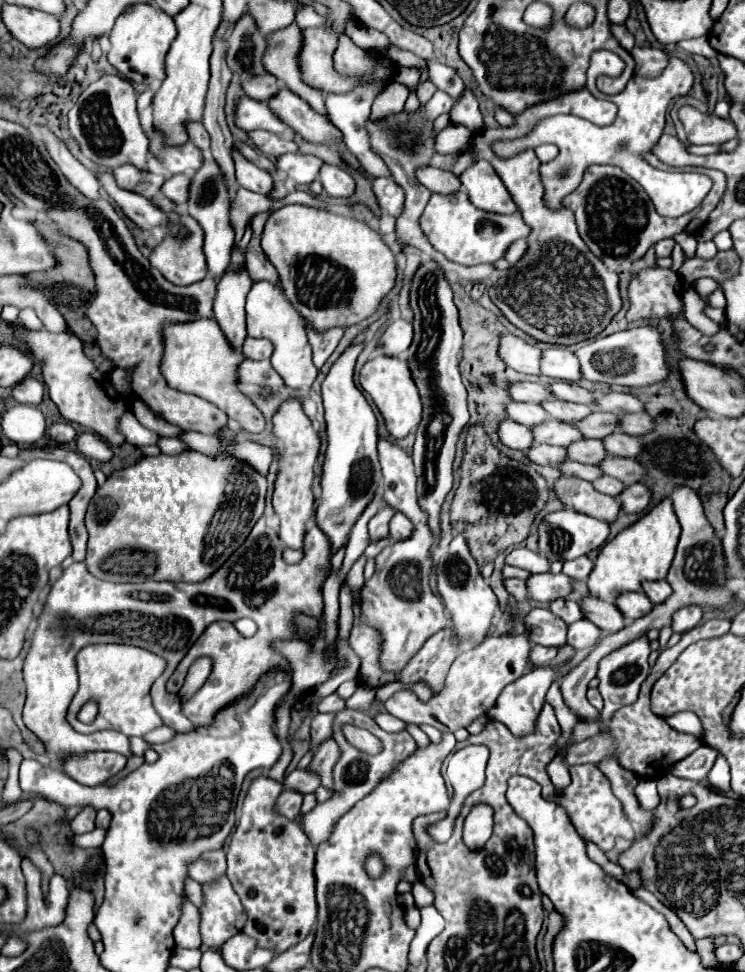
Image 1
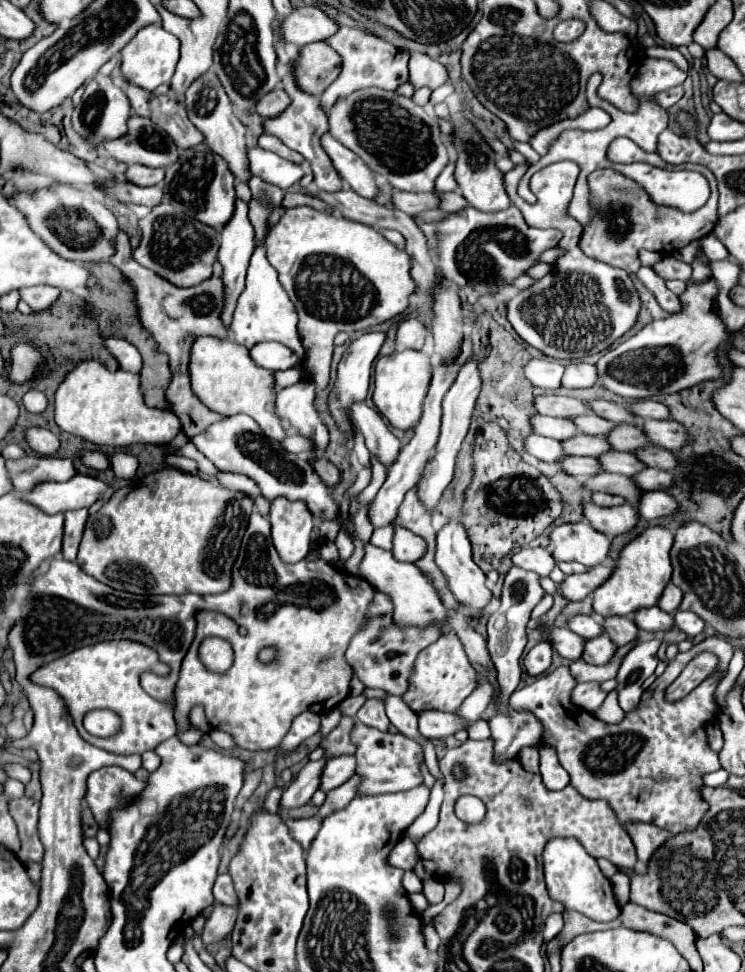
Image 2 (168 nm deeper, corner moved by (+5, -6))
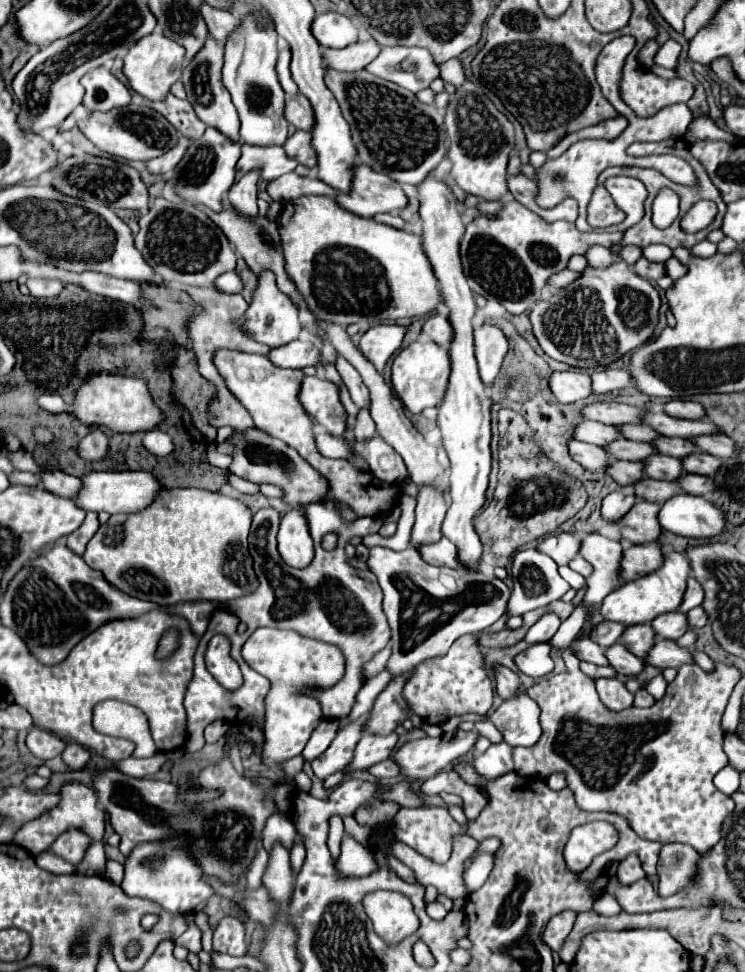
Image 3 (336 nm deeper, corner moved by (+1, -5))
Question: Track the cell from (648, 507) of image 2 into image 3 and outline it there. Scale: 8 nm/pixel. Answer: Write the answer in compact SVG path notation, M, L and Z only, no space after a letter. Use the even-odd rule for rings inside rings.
M675 494L663 502L659 524L673 534L691 538L713 538L725 530L723 512L703 496L691 494Z

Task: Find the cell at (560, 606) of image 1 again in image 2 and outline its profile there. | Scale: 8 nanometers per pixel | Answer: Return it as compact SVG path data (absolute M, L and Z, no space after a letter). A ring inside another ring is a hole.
M575 615L569 619L569 629L581 635L583 639L595 639L603 633L601 621L597 617L587 617L587 615Z

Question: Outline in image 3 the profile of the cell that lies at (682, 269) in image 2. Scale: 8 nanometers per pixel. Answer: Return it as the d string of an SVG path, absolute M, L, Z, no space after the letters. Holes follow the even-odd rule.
M641 258L635 264L635 272L647 280L659 280L663 276L667 276L667 268L663 262L649 262L647 258Z

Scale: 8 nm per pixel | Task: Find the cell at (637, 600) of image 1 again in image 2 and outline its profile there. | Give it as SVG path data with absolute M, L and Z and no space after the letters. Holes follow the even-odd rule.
M659 607L641 609L635 613L633 619L641 631L649 631L649 633L665 633L665 631L671 631L675 627L673 615L661 611Z

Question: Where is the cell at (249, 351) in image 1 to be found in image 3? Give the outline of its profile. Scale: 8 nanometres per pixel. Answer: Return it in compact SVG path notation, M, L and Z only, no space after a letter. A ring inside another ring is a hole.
M293 340L289 344L271 348L267 358L271 362L275 362L275 366L279 366L279 368L295 370L295 368L305 368L305 366L315 366L315 362L319 362L321 354L313 342Z

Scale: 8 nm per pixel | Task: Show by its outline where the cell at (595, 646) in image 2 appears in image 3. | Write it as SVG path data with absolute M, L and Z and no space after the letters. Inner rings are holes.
M613 644L613 646L605 648L603 654L609 660L609 664L619 674L625 674L625 676L637 676L643 670L643 666L645 666L645 662L641 658L637 658L635 654L625 650L625 646L621 646L621 644Z

